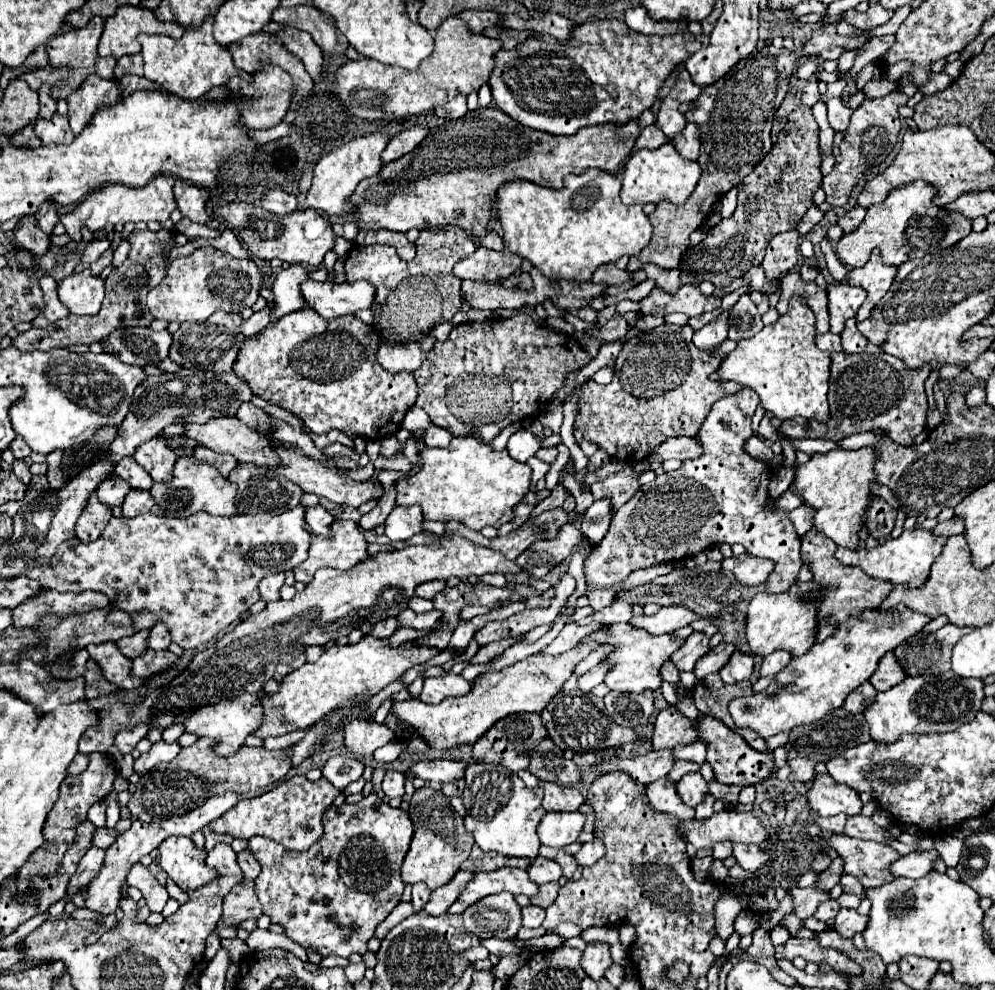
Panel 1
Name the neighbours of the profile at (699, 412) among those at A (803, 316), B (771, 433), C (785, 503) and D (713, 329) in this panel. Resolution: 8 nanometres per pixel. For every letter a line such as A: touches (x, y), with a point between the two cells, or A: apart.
A: touches (724, 380)
B: apart
C: apart
D: touches (698, 346)

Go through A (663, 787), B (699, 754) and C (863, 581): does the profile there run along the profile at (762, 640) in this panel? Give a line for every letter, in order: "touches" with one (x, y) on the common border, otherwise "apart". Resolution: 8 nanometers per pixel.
A: apart
B: apart
C: touches (818, 608)

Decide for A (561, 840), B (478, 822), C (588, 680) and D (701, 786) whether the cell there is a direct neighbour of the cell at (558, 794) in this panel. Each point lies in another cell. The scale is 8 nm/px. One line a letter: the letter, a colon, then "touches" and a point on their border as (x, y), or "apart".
A: touches (562, 811)
B: touches (542, 798)
C: apart
D: apart

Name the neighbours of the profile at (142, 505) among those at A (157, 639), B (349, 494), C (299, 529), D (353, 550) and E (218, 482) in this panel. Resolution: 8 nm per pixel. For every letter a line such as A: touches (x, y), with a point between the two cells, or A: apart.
A: apart
B: apart
C: touches (142, 513)
D: apart
E: touches (155, 502)

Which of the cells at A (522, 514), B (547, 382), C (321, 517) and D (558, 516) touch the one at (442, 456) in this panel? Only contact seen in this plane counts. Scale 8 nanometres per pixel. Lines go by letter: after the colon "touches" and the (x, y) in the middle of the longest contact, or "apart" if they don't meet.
A: touches (511, 517)
B: touches (473, 436)
C: apart
D: touches (463, 525)

